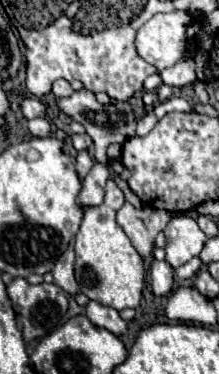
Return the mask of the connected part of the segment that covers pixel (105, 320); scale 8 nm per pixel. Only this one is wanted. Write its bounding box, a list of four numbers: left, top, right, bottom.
[86,302,128,336]

